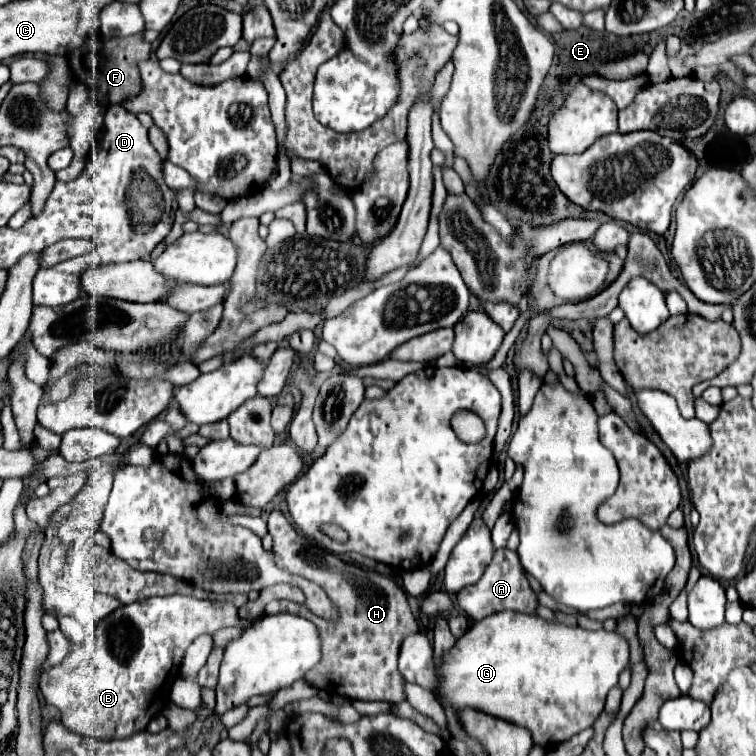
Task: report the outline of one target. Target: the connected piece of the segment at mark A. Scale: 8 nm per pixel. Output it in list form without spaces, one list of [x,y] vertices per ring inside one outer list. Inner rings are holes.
[[[496,550],[494,558],[488,564],[488,568],[484,570],[482,578],[476,584],[466,586],[464,590],[458,592],[458,606],[472,620],[482,620],[500,610],[516,610],[516,612],[526,612],[526,614],[536,616],[538,598],[526,580],[524,568],[518,562],[518,554],[512,550]]]

